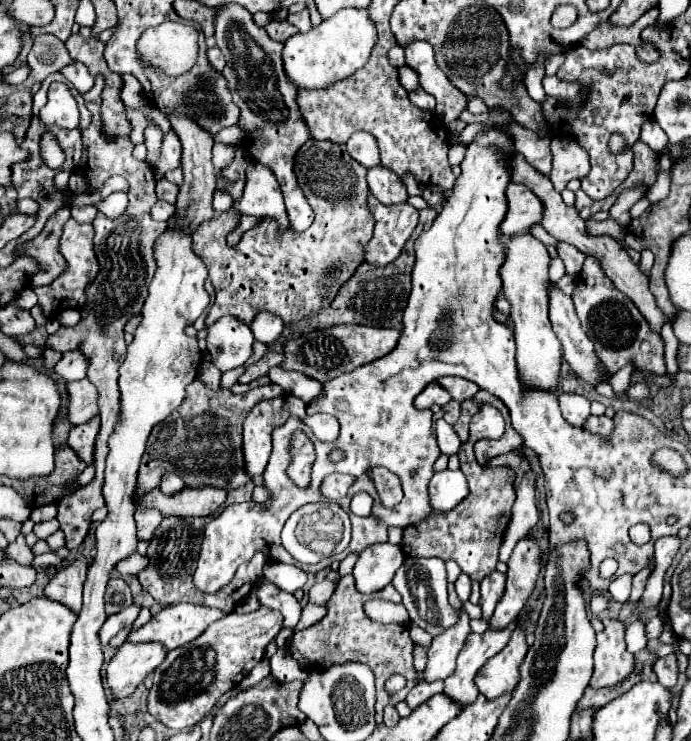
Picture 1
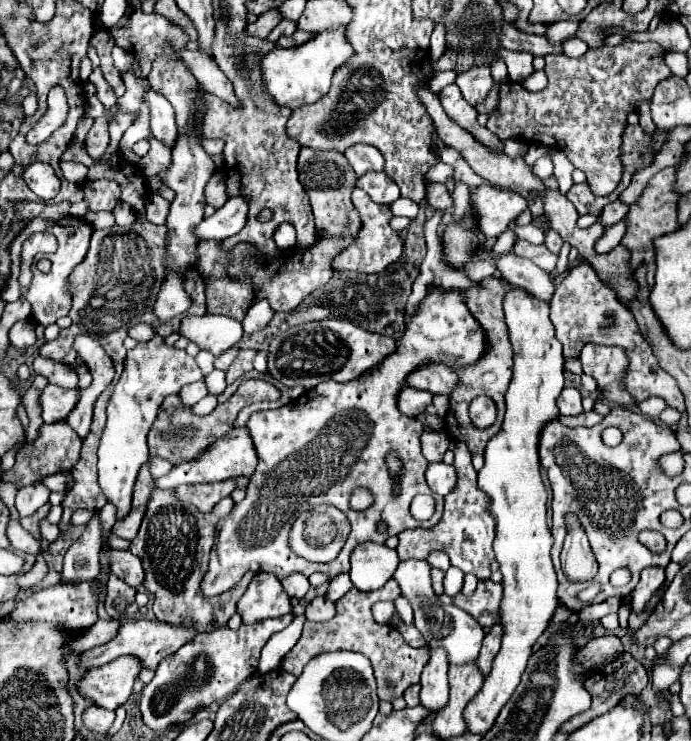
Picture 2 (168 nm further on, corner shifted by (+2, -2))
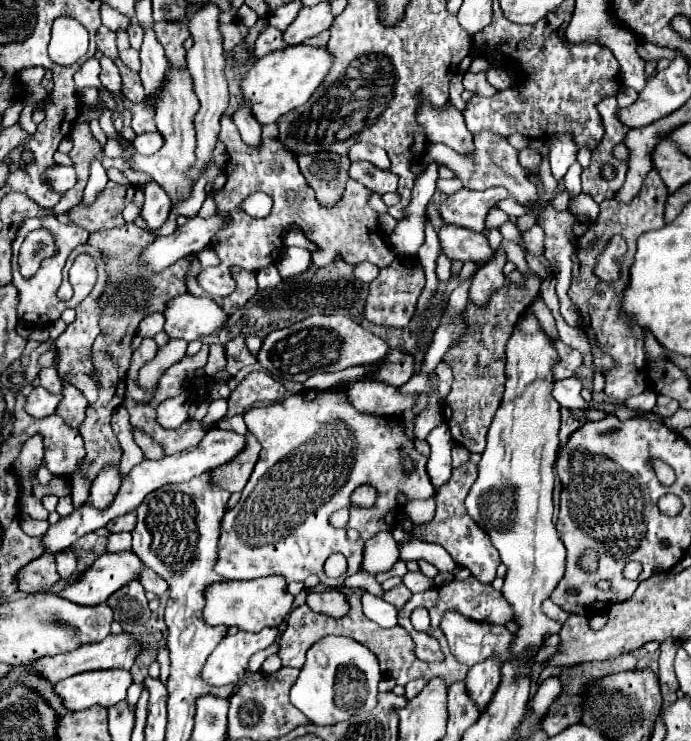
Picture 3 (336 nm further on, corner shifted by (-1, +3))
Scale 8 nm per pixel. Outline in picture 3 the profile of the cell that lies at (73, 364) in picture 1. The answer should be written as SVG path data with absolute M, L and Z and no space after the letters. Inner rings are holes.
M48 366L48 368L42 368L38 374L38 378L40 378L40 386L44 386L46 390L50 390L50 392L54 392L54 394L58 394L58 392L62 392L62 380L60 380L60 376L58 376L58 370L54 368L54 366Z

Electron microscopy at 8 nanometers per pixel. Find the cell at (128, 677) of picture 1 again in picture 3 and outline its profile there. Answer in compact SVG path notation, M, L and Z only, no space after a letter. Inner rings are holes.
M92 670L60 680L56 692L70 710L86 710L96 704L108 708L126 698L130 684L130 670Z

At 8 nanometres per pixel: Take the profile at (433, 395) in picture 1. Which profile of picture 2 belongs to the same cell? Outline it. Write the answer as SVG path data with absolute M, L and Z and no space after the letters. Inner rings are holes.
M403 387L397 393L397 409L407 417L417 417L425 411L425 407L431 403L433 395L425 391L417 391L411 387Z

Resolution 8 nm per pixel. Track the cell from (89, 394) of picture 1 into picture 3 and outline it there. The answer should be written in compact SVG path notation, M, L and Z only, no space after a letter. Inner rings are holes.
M36 386L26 400L26 412L34 418L50 416L50 414L54 414L54 410L62 398L64 398L62 394L52 394L52 392L44 390L42 386Z

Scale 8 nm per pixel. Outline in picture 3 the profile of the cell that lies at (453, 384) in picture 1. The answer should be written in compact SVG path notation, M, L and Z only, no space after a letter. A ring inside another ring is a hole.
M392 350L382 366L380 366L380 372L374 376L374 380L380 380L380 382L386 382L386 384L392 384L392 386L404 386L412 374L414 374L414 356L408 354L408 352L400 352L400 350Z

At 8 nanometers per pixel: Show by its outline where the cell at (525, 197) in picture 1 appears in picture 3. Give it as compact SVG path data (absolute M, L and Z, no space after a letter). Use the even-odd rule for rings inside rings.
M462 188L440 206L442 220L474 232L484 232L488 212L504 198L508 198L508 190L504 188L488 188L484 192Z

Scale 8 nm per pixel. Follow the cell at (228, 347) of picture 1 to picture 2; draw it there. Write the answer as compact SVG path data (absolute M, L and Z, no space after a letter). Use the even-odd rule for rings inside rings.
M205 313L201 317L199 315L183 317L177 333L197 343L201 349L211 351L217 357L243 337L243 327L233 317Z

